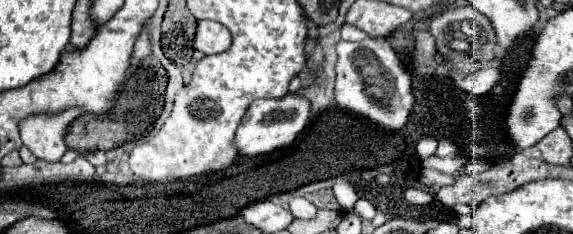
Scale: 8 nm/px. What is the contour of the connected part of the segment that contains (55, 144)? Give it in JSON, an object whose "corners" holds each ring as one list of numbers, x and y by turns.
{"corners":[[64,108,62,112,44,116,26,116,18,126,24,146,28,146,36,158,58,162,68,150,64,144,64,134,80,114,84,114,82,108]]}

